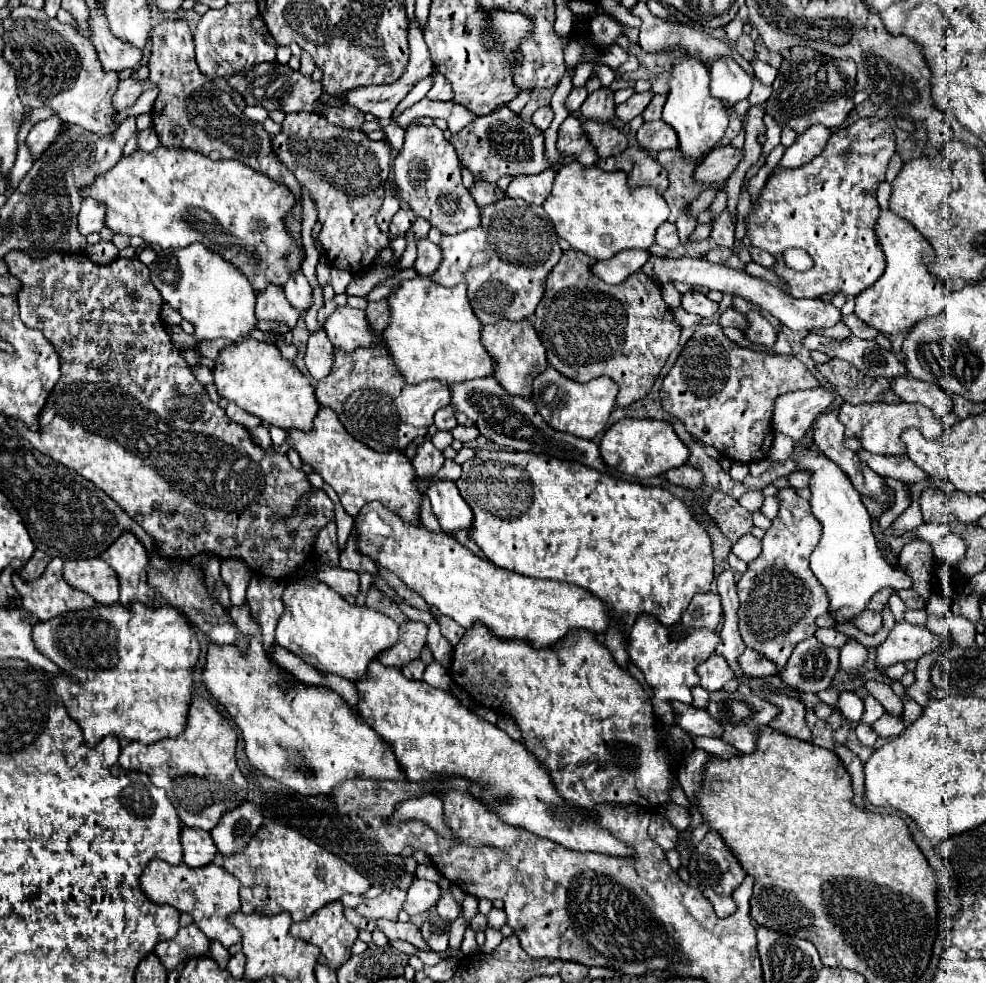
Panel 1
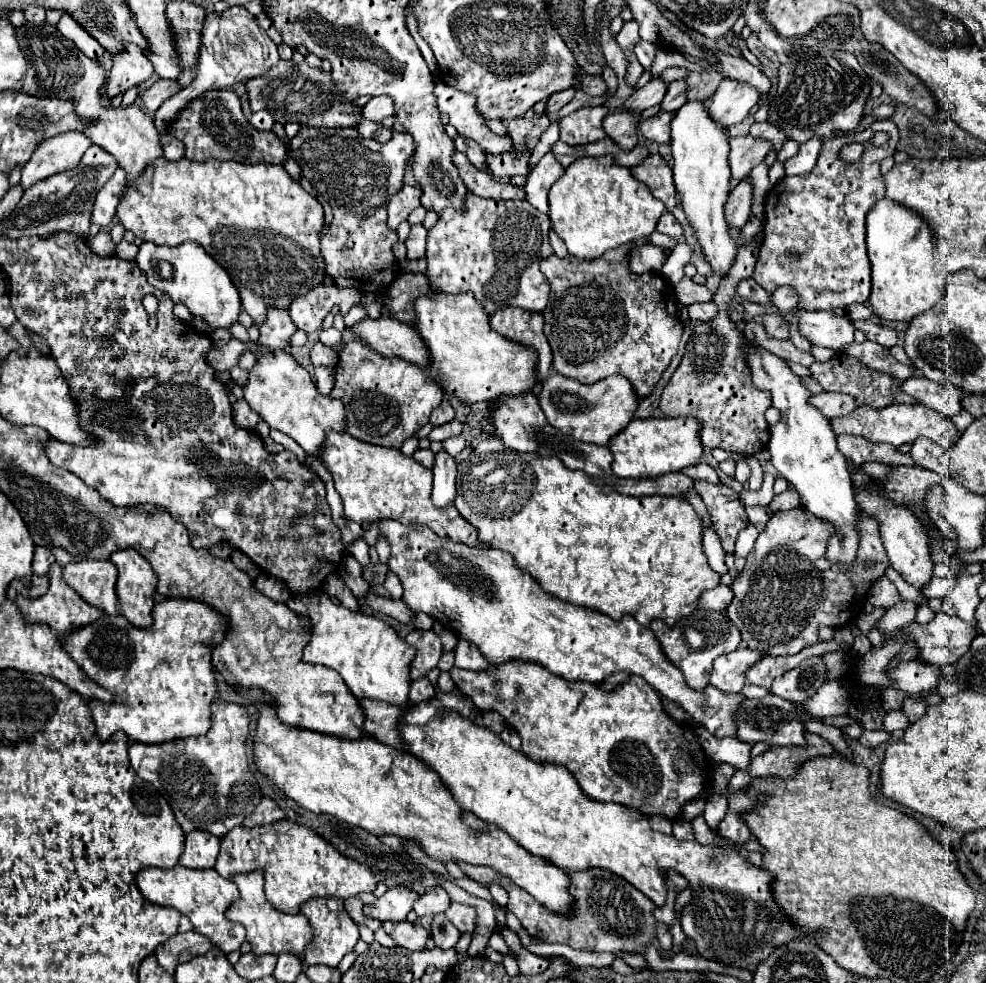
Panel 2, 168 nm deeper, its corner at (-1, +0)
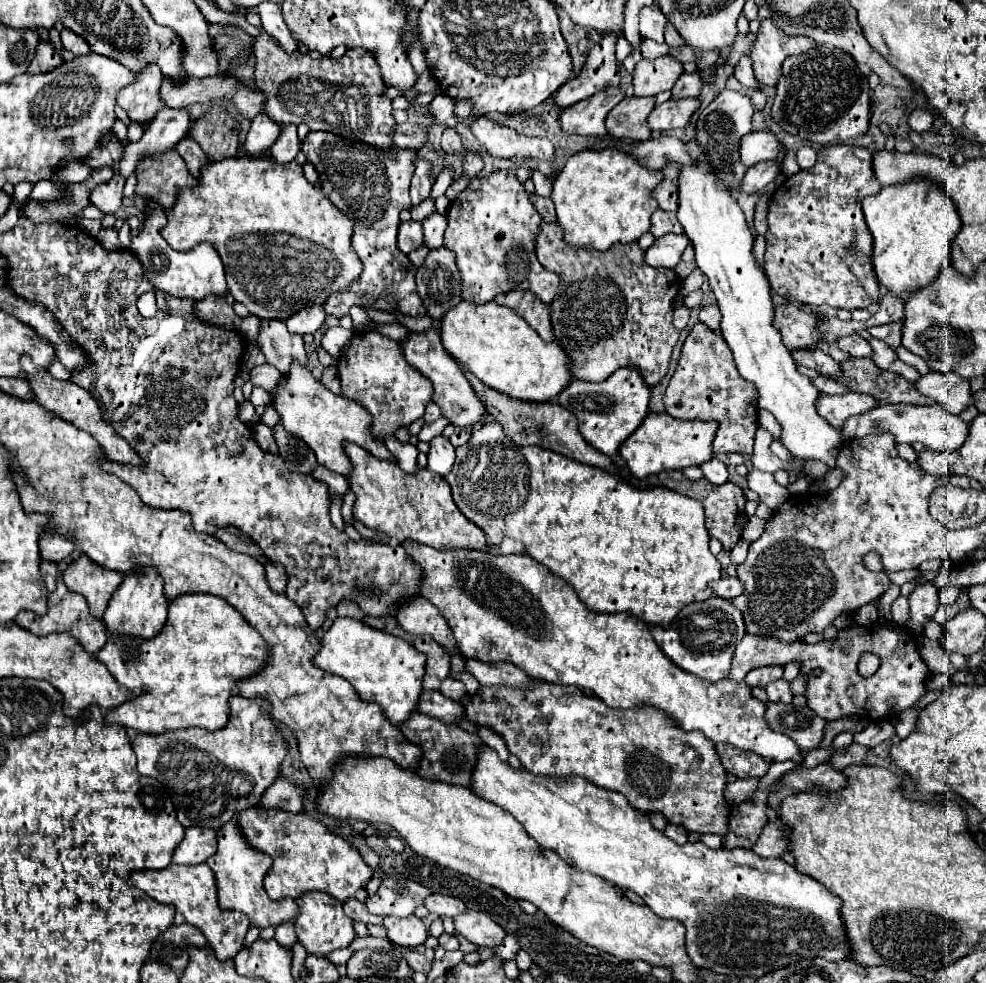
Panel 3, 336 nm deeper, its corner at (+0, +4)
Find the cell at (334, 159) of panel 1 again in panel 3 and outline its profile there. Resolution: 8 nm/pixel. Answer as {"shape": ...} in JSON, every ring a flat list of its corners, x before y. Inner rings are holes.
{"shape":[[310,131,302,141,302,153,318,171,326,197,354,223,352,247,364,265,362,275,350,285,350,289,330,295,324,311,328,315,342,317,350,311,352,305,360,305,422,317,422,301,418,299,414,287,416,267,410,263,406,253,398,249,396,243,400,225,398,215,402,209,410,209,408,187,418,151,392,147,390,153,384,153,380,147,362,141,344,139,326,131],[378,303,384,303,384,307,376,307]]}

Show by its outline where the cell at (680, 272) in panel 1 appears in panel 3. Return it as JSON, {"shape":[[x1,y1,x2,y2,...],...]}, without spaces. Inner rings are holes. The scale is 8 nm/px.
{"shape":[[842,335,842,337,838,337,836,339,836,345,842,349,842,351,846,351,846,353,850,353,852,357,872,357,872,347,868,345,868,341,866,339,862,339,860,335]]}

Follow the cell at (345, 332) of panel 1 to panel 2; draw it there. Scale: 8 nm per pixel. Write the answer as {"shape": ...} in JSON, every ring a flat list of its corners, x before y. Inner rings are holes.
{"shape":[[367,317,355,323,353,331,359,333,359,337,373,351,379,351,381,355,387,357,403,357,405,361,411,361,423,371,429,371,431,359,427,357,427,347,423,339,419,339,415,327,397,323,397,319,391,317,379,317,375,321]]}

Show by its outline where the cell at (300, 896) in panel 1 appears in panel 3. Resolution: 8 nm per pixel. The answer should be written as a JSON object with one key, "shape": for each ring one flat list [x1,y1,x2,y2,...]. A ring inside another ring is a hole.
{"shape":[[250,809,250,811,242,811,242,815,236,817,240,831,246,839,248,845,252,845,256,851,262,851,266,855,272,857,272,869,268,871,268,875,264,877,264,889,268,893,268,897,272,901,280,901,280,899,296,899,306,891,324,891,340,901,346,901,350,897,354,897,354,893,362,887,366,887,366,883,372,877,372,869,362,861,358,849,354,849,346,839,330,833,320,821,314,821,312,817,304,815,304,813,286,813,286,811,278,811,278,809]]}

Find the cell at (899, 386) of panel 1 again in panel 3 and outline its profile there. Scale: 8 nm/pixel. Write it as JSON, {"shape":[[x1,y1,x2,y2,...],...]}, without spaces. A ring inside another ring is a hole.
{"shape":[[930,371,922,375,914,387,934,399,938,405,942,405,948,413,962,413,970,403,970,383,966,379,958,379,954,373,940,373,940,371]]}

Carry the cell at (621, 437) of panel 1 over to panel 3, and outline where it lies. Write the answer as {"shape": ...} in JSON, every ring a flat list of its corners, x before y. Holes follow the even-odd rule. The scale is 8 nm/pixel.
{"shape":[[648,413,644,423,622,443,620,455,636,479,646,479,668,469,684,469,700,465,714,457,712,439,718,423,714,421,682,421,666,413]]}

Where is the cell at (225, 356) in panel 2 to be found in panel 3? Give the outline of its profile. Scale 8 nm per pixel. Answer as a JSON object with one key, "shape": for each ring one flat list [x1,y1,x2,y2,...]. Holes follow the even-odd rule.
{"shape":[[262,319,260,333,258,333,254,345,264,353,266,361,272,367,276,367,282,375,286,375,286,371,290,369,290,363,294,359,300,361,302,365,306,365,302,337,290,333,282,319]]}

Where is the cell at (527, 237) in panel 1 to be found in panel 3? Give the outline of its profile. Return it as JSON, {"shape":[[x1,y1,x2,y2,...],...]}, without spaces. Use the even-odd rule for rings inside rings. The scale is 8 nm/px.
{"shape":[[512,169,472,179,450,203,446,219,448,227,444,231,444,247,456,255,462,299,486,303,498,293,522,289,532,291,546,305,552,303,560,279,544,269,536,259,536,235,540,231,542,217,526,199,526,191]]}

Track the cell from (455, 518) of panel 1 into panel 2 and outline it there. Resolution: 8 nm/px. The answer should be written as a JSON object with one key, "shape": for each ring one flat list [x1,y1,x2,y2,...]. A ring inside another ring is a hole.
{"shape":[[439,451,435,455,433,465,433,495,431,501,435,507,445,507,455,499,455,475,457,475,457,461,447,453]]}

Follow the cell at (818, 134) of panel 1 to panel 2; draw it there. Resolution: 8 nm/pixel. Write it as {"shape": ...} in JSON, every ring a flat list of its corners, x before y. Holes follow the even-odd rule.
{"shape":[[813,137,807,143,799,145,799,153,785,163,785,173,787,175,807,175,817,163,817,155,821,147,823,143,819,137]]}

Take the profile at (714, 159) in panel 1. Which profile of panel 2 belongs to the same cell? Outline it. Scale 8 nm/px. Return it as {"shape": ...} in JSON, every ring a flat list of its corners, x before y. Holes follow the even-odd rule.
{"shape":[[731,137,731,153,729,153,729,165,733,179,745,179,749,177,751,169,767,157,767,153,773,149,773,143,761,137]]}

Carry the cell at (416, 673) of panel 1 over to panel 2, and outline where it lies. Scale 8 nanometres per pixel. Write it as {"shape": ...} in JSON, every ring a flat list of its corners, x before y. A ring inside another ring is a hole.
{"shape":[[419,679,411,683,411,691,409,691,409,701,411,703,423,703,435,697,435,689,429,683,429,679]]}

